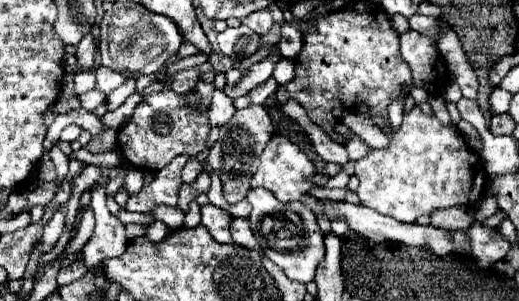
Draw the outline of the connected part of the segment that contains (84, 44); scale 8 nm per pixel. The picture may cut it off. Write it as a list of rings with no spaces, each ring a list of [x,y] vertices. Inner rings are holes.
[[[90,32],[90,34],[86,34],[86,36],[80,40],[80,44],[78,44],[76,56],[78,56],[80,68],[90,68],[90,66],[94,66],[94,52],[96,52],[96,42],[94,42],[94,36],[92,36],[92,32]]]

